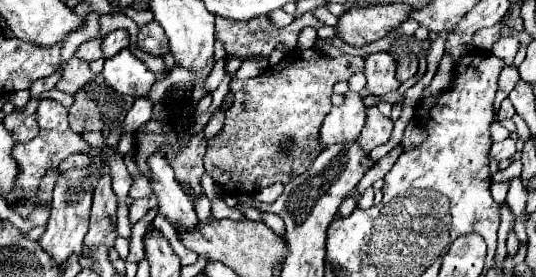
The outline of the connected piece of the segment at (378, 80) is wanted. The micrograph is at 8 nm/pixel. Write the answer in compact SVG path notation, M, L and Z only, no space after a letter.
M371 54L365 58L365 76L367 76L367 90L377 96L385 96L395 92L401 82L395 78L395 58L391 54Z

